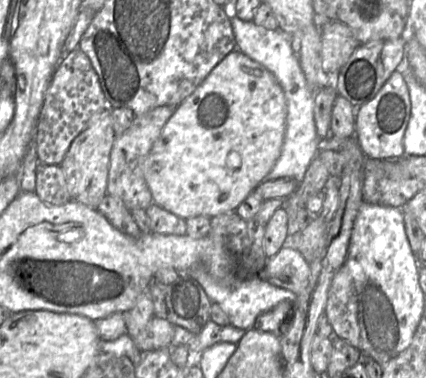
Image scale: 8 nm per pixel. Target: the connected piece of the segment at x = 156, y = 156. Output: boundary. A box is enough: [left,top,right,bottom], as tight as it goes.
[143,49,287,220]

